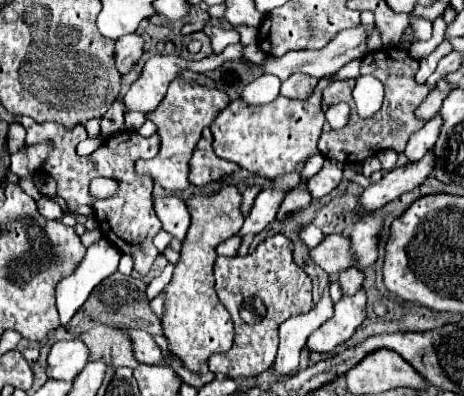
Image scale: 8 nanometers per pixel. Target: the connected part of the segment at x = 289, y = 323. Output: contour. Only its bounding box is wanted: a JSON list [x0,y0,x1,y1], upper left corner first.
[275,275,337,375]

